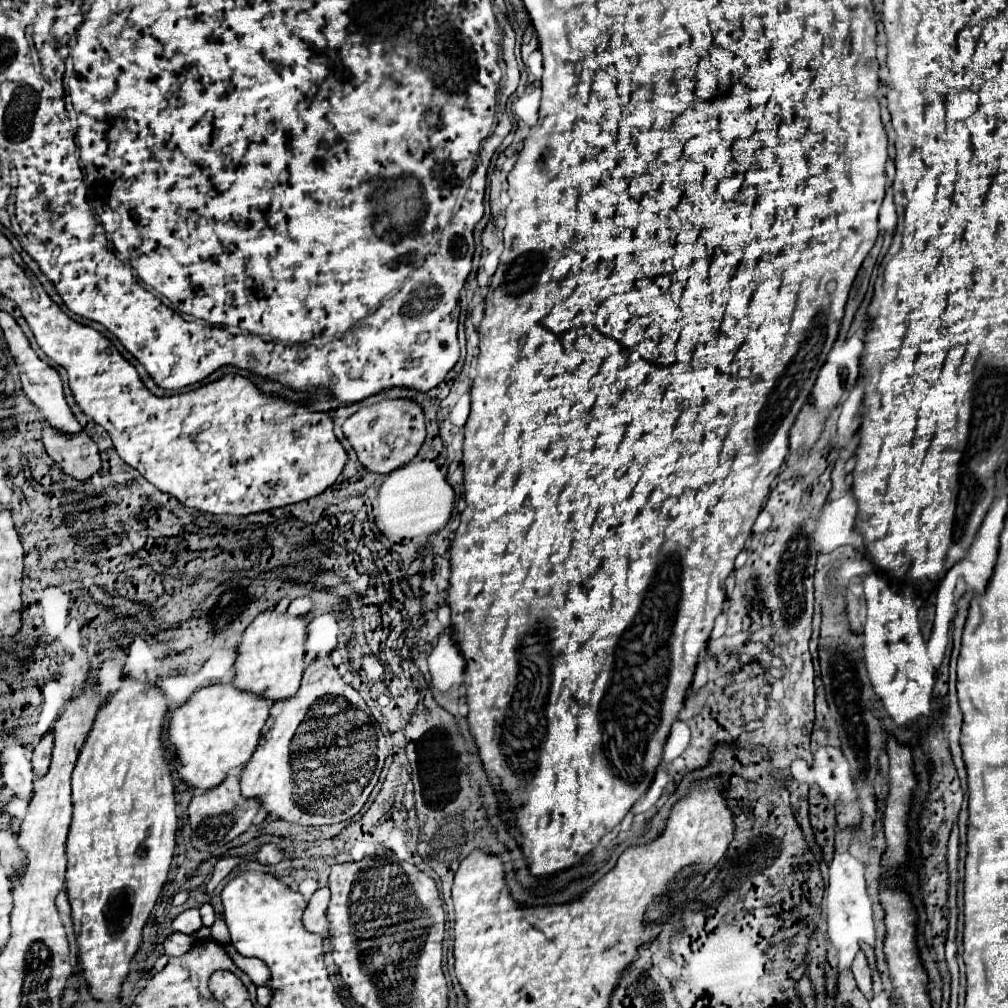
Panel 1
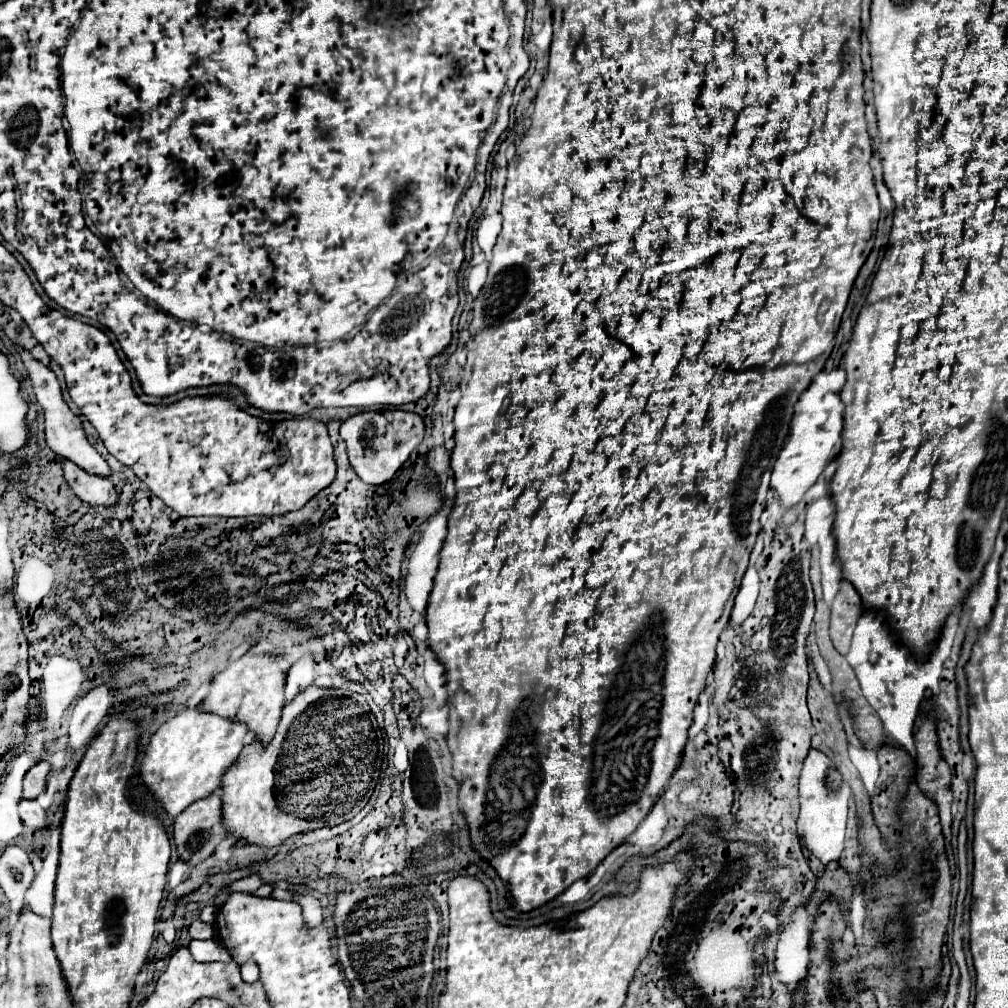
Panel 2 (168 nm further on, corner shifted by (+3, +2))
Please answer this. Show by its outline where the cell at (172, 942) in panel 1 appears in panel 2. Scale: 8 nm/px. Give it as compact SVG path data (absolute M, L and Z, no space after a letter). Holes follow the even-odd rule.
M192 941L190 953L196 961L232 961L228 951L218 941Z

